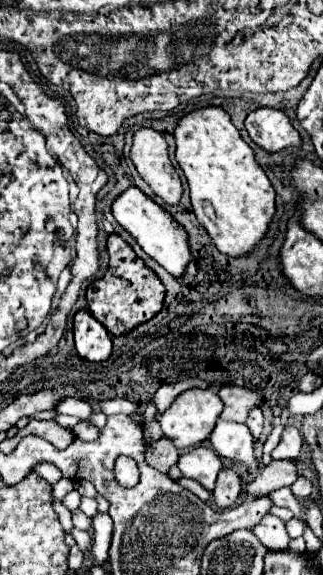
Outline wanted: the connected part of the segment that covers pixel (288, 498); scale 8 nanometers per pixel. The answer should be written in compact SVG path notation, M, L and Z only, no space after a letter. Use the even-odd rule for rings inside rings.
M281 487L281 489L277 489L277 491L271 491L271 493L269 493L269 499L271 499L273 505L277 505L277 507L287 507L287 509L291 509L291 511L295 513L295 517L301 517L301 515L303 515L303 505L301 505L301 501L291 493L289 487Z

